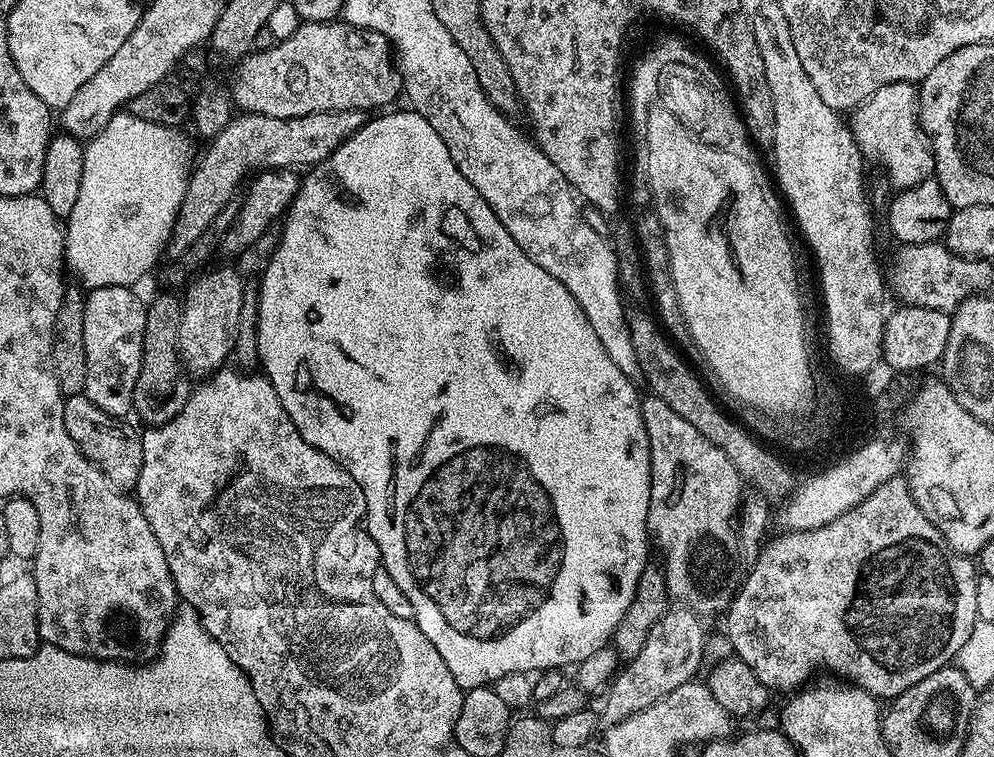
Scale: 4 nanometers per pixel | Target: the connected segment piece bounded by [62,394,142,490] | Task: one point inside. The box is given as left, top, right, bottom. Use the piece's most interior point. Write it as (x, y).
(114, 448)

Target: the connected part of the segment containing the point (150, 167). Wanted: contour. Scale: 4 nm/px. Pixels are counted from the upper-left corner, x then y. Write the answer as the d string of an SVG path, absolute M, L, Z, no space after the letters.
M121 110L103 130L87 141L82 190L78 190L78 202L74 202L74 210L66 217L64 234L67 271L72 271L85 289L136 286L152 267L157 267L156 259L167 249L172 227L176 225L176 213L180 211L184 193L188 190L188 152L180 148L180 136L176 132L179 131L175 127L146 122L146 118Z

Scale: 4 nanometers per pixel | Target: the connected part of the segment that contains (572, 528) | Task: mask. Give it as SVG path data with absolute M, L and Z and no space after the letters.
M415 110L392 111L373 115L376 116L373 120L371 117L354 135L346 138L342 146L333 150L330 158L315 165L309 171L312 173L301 179L298 194L292 199L292 205L282 217L284 229L280 232L280 241L277 242L276 249L273 250L272 257L264 268L264 277L260 280L260 286L258 285L256 326L258 364L264 367L261 368L263 375L267 376L274 386L274 394L278 394L298 434L302 434L302 438L306 438L310 446L322 450L330 458L339 462L341 468L348 471L350 478L354 478L354 482L362 486L362 494L366 498L368 511L366 527L372 535L372 541L376 543L380 551L380 563L390 574L390 578L398 582L402 594L410 598L410 606L414 606L414 621L422 630L422 634L426 634L434 650L442 654L442 662L446 662L450 674L454 674L462 690L495 685L496 680L502 678L502 674L515 672L537 674L536 672L542 671L543 668L564 668L567 664L578 666L586 658L590 658L590 654L609 647L619 622L622 621L623 615L630 607L630 602L634 599L638 580L644 568L650 564L650 558L648 558L648 548L650 552L648 538L650 438L646 438L646 426L642 422L641 393L636 393L637 385L630 377L612 368L612 360L604 356L604 348L600 348L600 340L592 336L592 328L588 328L588 320L584 320L584 316L580 316L580 308L572 304L572 296L568 296L568 292L564 292L564 288L560 288L560 284L556 284L552 276L544 276L542 266L538 266L538 262L531 260L526 250L522 250L522 246L518 246L518 242L510 238L506 226L498 222L494 210L490 210L482 194L478 194L478 190L474 190L474 186L466 182L462 170L454 166L454 158L450 158L450 150L446 150L446 142L442 142L438 130L434 130L434 126L430 126L430 122L426 122L426 118L419 116Z

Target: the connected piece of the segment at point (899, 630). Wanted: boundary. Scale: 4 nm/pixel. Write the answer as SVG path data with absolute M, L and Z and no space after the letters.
M903 475L892 476L874 494L870 494L858 506L851 508L846 514L834 518L821 528L806 530L805 532L784 532L777 540L769 539L760 549L757 560L747 569L748 577L739 581L736 595L732 597L728 611L723 617L723 635L726 637L728 647L754 674L758 674L758 682L762 682L769 690L776 688L783 694L792 694L803 689L809 683L808 680L819 668L829 668L837 672L837 677L851 682L855 687L866 690L870 695L888 702L901 696L906 689L922 682L930 674L934 674L940 668L947 668L955 661L958 650L966 646L966 638L976 625L976 611L974 610L974 586L978 568L967 556L961 556L955 552L946 542L946 538L926 518L926 514L918 506L918 502L912 496L909 481Z

